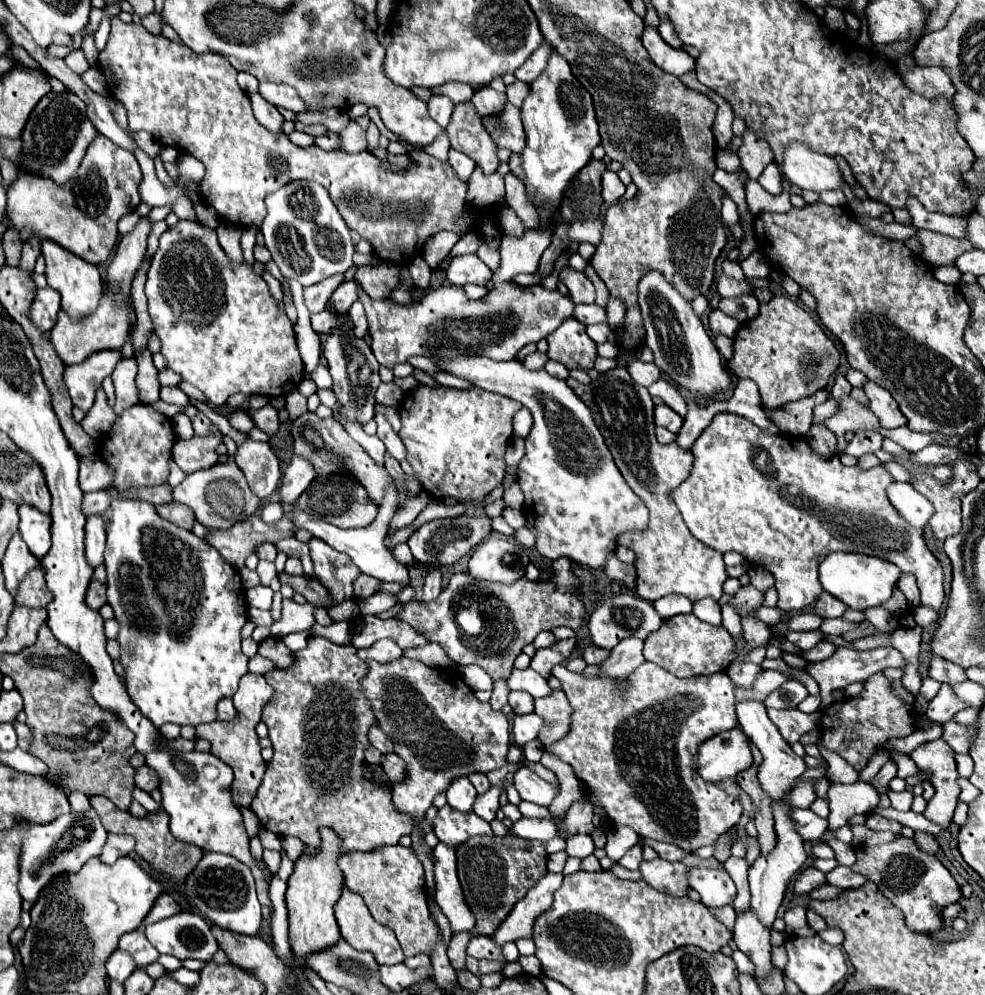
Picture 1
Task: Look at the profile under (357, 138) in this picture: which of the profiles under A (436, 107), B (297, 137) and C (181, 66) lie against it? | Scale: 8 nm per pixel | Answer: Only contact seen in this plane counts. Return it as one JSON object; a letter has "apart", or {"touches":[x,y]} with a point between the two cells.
{"A":"apart","B":"apart","C":{"touches":[353,153]}}

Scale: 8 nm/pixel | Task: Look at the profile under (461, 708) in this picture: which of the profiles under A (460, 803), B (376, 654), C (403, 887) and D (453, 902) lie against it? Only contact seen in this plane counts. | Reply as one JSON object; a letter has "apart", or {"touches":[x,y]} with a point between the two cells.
{"A":{"touches":[454,779]},"B":{"touches":[383,662]},"C":{"touches":[422,868]},"D":{"touches":[433,872]}}

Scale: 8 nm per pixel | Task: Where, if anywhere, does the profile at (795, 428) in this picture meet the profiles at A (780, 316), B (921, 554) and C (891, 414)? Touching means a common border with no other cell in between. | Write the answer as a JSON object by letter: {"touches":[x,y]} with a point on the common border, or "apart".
{"A":{"touches":[796,400]},"B":{"touches":[794,434]},"C":"apart"}

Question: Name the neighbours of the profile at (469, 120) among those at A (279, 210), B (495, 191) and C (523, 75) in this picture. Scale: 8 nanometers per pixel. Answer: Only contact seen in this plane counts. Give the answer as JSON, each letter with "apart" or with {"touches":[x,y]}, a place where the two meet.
{"A":"apart","B":{"touches":[484,173]},"C":"apart"}

